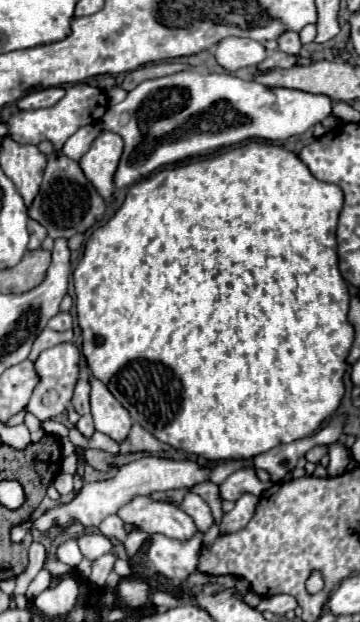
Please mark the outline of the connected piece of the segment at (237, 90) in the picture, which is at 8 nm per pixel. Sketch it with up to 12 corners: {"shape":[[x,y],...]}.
{"shape":[[231,74],[141,82],[97,126],[113,184],[249,138],[279,142],[333,100]]}

